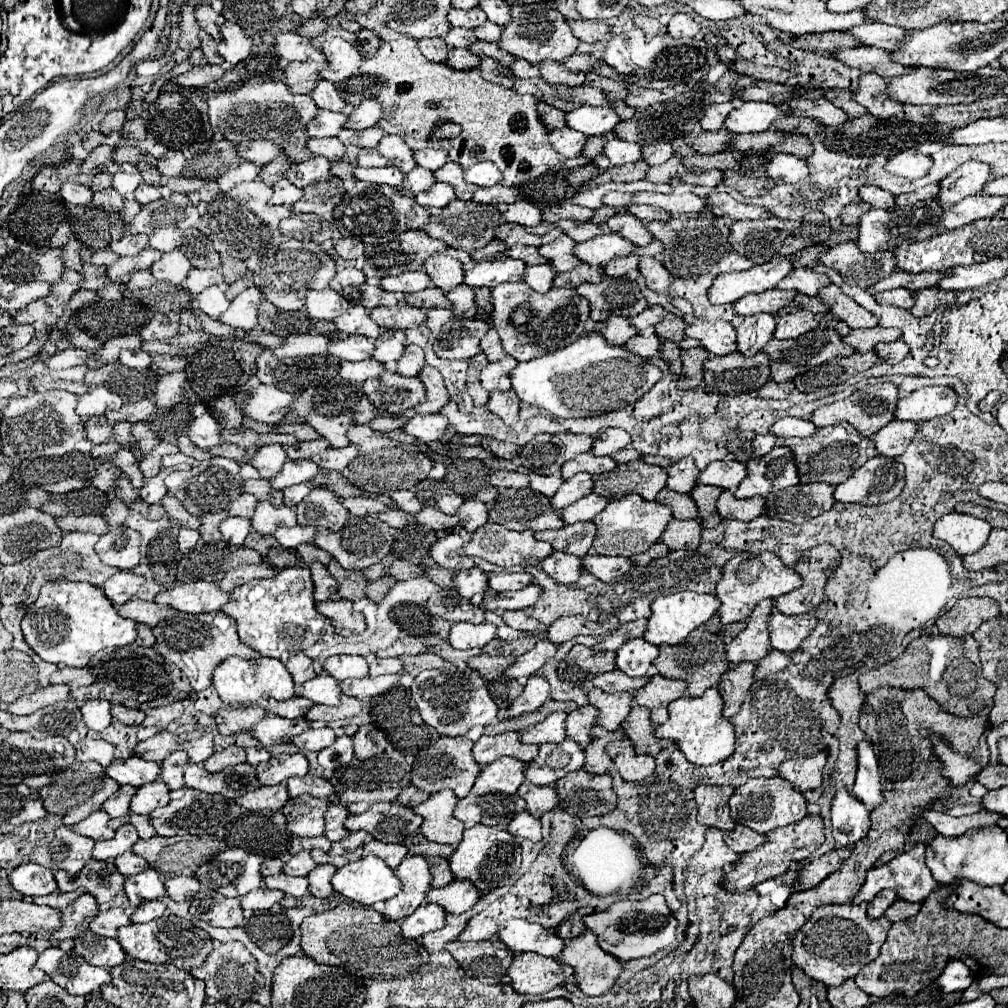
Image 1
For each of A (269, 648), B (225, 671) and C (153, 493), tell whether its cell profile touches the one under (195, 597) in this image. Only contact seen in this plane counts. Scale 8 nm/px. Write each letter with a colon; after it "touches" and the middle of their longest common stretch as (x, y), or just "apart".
A: touches (226, 602)
B: apart
C: apart

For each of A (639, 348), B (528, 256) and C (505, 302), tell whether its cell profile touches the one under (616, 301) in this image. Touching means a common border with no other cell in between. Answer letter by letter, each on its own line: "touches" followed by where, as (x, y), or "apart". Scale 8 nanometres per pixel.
A: apart
B: apart
C: touches (586, 299)

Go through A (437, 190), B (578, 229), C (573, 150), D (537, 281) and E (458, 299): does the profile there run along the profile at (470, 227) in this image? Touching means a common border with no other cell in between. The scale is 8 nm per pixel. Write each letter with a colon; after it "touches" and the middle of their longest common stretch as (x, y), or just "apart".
A: touches (444, 206)
B: apart
C: apart
D: apart
E: apart

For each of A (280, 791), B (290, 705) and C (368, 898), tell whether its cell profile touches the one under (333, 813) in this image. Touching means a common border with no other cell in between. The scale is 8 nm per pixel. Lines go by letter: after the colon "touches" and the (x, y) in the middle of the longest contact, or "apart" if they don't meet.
A: apart
B: apart
C: apart

